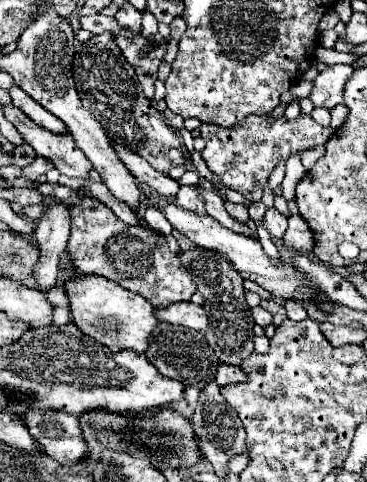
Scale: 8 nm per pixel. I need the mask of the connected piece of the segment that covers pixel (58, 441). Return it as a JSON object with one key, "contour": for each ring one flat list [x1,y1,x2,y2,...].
{"contour":[[28,410,22,420,44,452,60,464,74,464,86,456,78,418,54,410]]}

